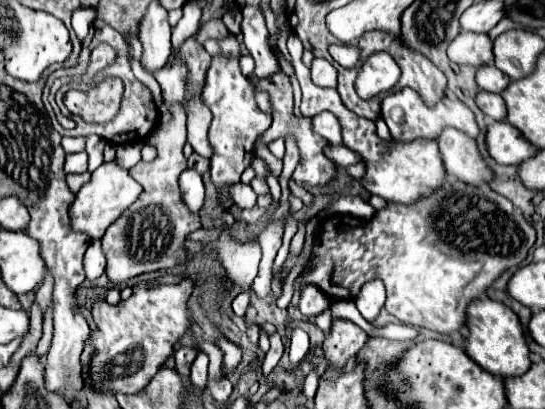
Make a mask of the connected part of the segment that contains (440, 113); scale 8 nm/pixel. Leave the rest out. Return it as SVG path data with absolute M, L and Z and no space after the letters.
M405 87L398 92L388 94L384 100L382 100L382 118L386 120L388 128L390 128L390 134L400 140L400 142L412 142L412 140L418 140L418 138L424 138L424 140L438 140L440 132L444 128L456 128L460 132L464 132L466 136L470 136L472 140L476 140L478 136L478 124L474 120L474 114L472 110L456 100L452 94L446 96L442 100L442 104L438 104L436 108L426 108L426 104L420 100L420 96L416 94L416 91L411 88Z

